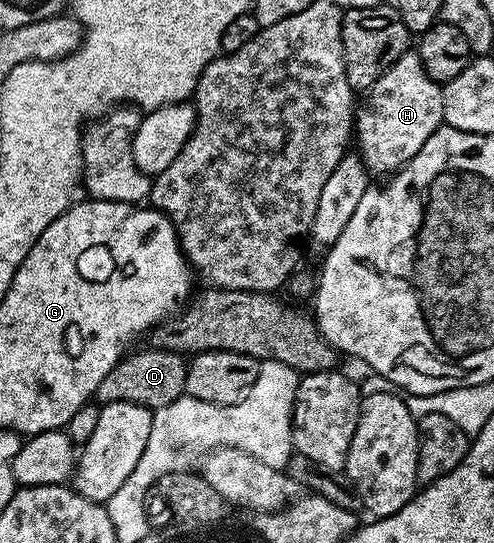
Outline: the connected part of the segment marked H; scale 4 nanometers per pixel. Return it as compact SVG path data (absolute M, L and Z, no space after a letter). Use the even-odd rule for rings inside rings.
M408 52L402 54L383 73L381 80L377 80L377 84L371 87L364 98L367 99L364 102L362 99L355 115L353 134L357 139L357 146L359 142L357 153L372 175L379 174L382 170L389 169L390 166L401 168L410 158L417 156L417 152L425 144L425 140L429 140L429 136L433 136L433 132L444 125L442 85L427 75L418 53Z

